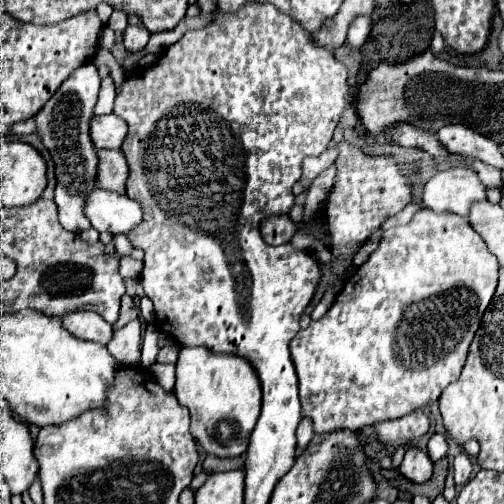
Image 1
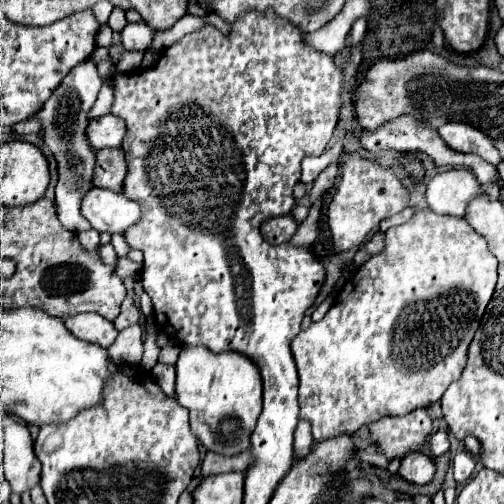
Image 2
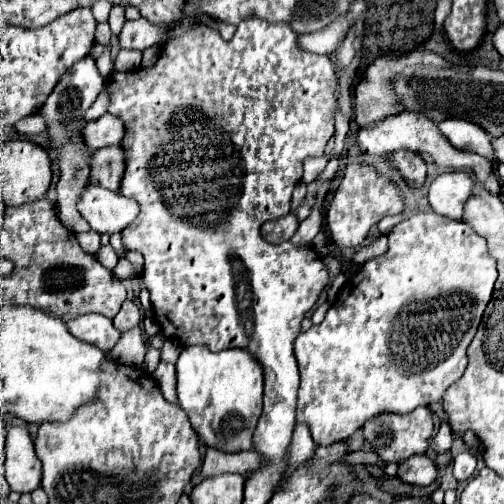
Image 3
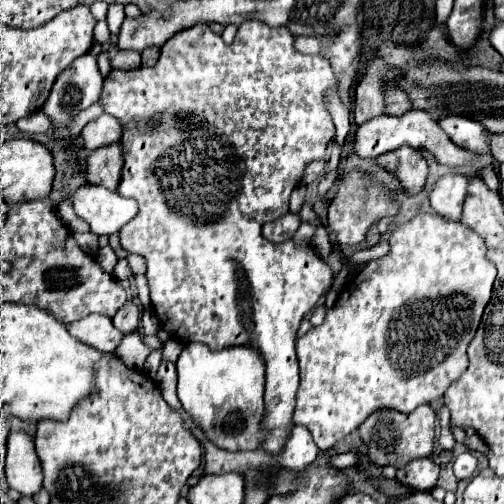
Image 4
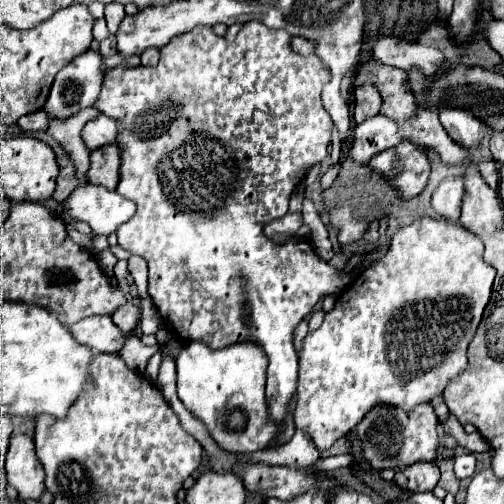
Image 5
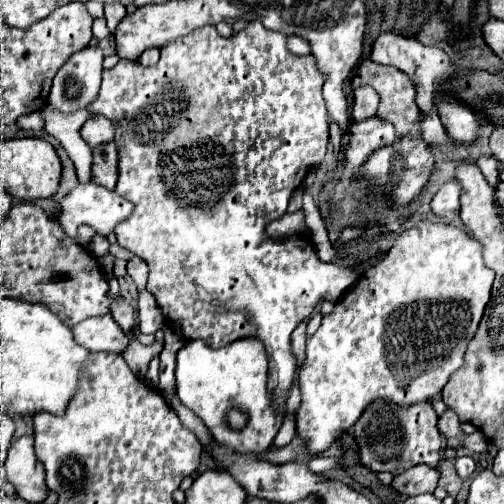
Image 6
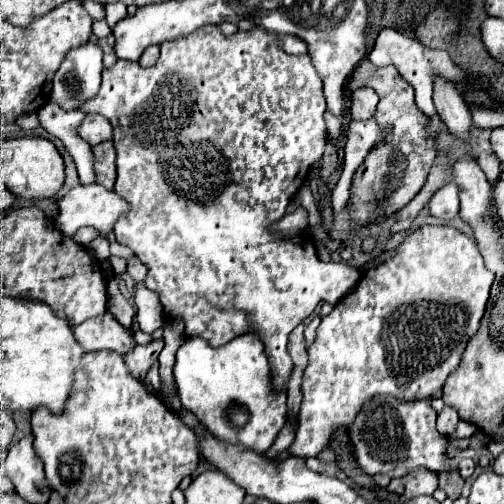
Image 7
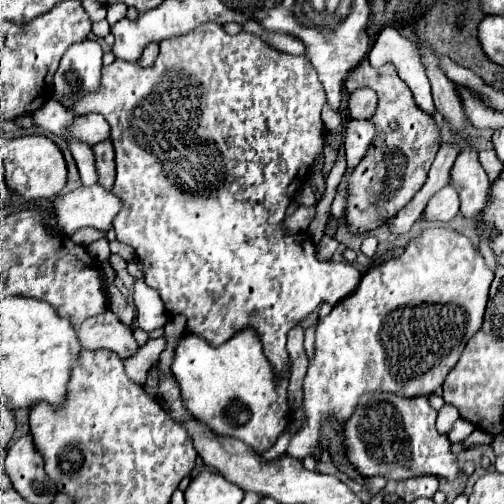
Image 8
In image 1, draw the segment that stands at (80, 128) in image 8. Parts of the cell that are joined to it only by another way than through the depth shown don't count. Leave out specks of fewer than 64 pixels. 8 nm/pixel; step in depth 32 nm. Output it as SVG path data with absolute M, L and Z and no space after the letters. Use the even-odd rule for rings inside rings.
M104 114L104 116L94 116L90 124L90 136L94 146L106 148L106 150L118 150L120 144L124 142L124 136L128 134L128 126L120 116L114 114Z

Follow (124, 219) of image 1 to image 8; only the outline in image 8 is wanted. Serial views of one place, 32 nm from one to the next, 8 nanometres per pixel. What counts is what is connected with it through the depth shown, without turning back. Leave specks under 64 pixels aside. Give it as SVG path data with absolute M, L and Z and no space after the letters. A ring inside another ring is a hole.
M100 184L80 186L54 200L60 232L76 232L78 228L92 226L100 232L112 228L114 218L124 208L122 200Z

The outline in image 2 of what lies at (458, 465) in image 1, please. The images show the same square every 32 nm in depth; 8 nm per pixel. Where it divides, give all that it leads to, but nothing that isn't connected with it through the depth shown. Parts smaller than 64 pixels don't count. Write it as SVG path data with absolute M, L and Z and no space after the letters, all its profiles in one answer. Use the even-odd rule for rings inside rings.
M460 452L460 454L456 454L456 458L454 458L454 462L452 462L454 480L456 480L458 484L466 482L466 480L472 476L474 466L476 466L476 462L474 462L474 458L472 458L468 452Z

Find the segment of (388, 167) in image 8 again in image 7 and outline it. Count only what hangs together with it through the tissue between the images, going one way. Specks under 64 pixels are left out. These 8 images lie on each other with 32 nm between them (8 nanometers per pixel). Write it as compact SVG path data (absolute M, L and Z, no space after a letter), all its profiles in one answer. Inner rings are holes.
M364 58L358 68L352 72L348 80L348 88L356 90L360 86L370 86L380 96L376 122L382 126L392 124L394 134L390 140L382 140L364 160L364 164L356 170L352 180L352 218L366 226L378 214L392 214L404 208L426 184L428 172L436 158L436 146L428 138L424 124L428 116L424 116L414 102L414 88L400 76L394 66L374 66L368 58Z

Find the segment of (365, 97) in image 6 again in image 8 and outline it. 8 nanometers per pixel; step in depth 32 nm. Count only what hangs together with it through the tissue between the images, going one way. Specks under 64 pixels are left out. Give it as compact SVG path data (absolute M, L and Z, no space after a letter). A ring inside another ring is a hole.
M362 88L362 90L352 92L348 98L350 118L356 118L356 120L372 118L376 112L376 104L378 104L378 96L370 88Z

